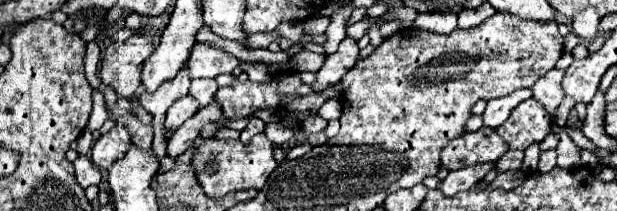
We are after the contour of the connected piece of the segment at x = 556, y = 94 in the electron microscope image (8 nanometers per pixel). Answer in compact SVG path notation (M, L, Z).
M552 69L546 77L540 77L540 81L536 81L536 85L532 87L534 99L538 99L548 113L554 113L556 107L564 99L564 93L562 93L562 87L560 87L562 77L564 77L564 71Z

